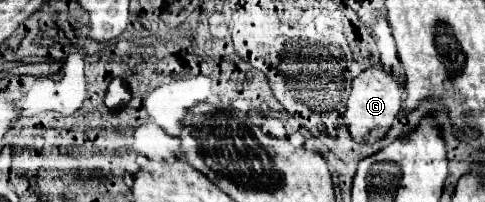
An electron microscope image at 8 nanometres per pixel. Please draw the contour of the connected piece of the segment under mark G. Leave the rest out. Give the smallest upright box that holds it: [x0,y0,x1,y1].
[344,64,404,144]

